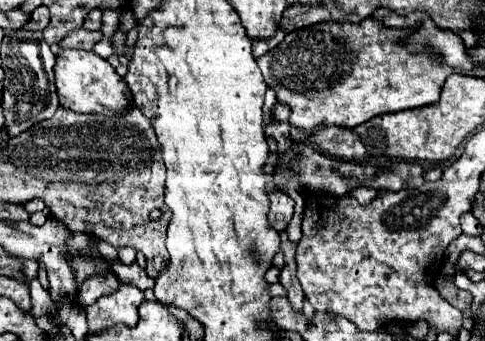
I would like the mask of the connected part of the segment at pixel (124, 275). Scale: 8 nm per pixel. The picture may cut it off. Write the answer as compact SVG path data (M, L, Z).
M117 259L117 261L109 261L109 271L113 271L115 277L117 277L121 283L135 285L135 287L139 287L141 291L145 291L145 289L148 288L153 289L156 283L156 279L147 277L147 273L145 273L137 263L125 265L125 263L121 263L119 259Z

